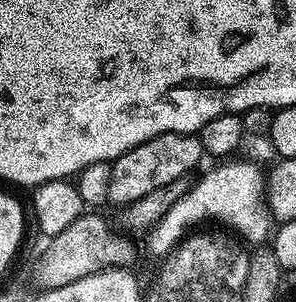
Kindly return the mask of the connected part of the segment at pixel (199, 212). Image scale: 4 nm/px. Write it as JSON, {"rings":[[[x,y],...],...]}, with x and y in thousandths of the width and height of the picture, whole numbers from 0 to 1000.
{"rings":[[[791,533],[740,536],[750,540],[740,553],[716,556],[672,606],[659,603],[642,629],[622,639],[622,652],[608,652],[608,666],[595,666],[581,692],[568,692],[527,765],[561,765],[561,781],[574,795],[601,798],[652,755],[642,752],[652,738],[696,722],[740,725],[743,735],[767,738],[780,752],[767,755],[814,781],[834,808],[895,808],[902,801],[895,791],[909,795],[919,778],[919,765],[912,772],[919,702],[905,669],[902,583],[858,540],[777,536]]]}

